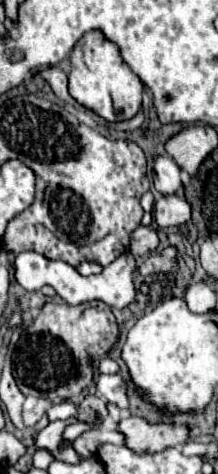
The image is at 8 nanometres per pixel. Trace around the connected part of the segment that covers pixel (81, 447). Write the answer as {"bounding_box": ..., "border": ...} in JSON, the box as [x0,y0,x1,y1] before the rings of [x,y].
{"bounding_box":[61,428,123,458],"border":[[[95,428],[95,430],[87,430],[83,432],[81,436],[77,436],[73,442],[61,442],[61,450],[65,448],[73,448],[79,458],[91,458],[97,454],[97,448],[101,444],[123,444],[123,436],[117,432],[117,430],[101,430],[101,428]]]}

